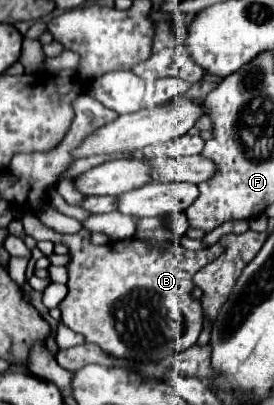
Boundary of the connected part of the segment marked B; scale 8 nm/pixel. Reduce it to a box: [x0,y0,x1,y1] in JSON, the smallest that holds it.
[21,215,223,363]

